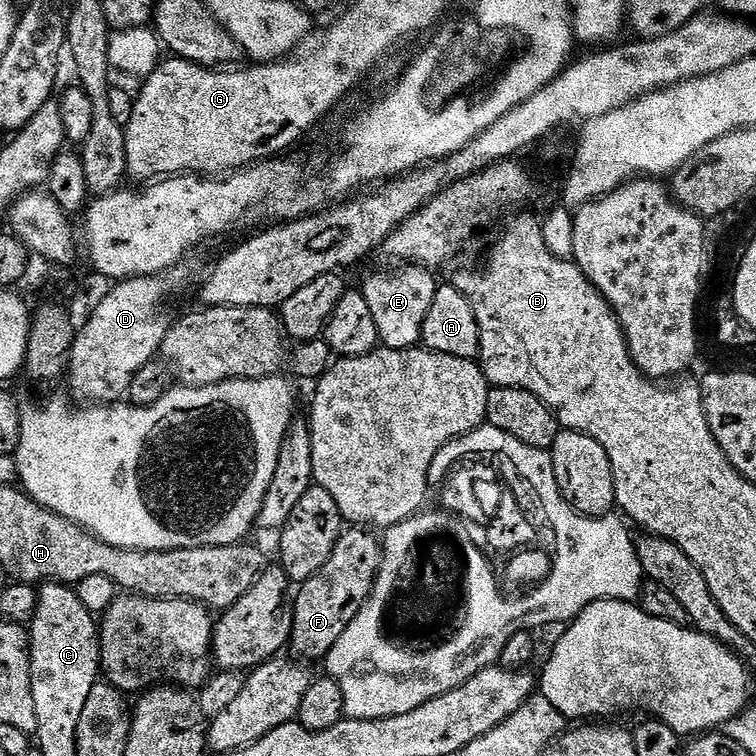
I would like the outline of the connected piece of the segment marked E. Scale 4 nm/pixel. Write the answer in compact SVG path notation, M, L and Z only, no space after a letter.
M404 266L401 272L376 272L362 285L366 306L374 314L374 326L378 326L380 344L385 348L402 350L415 348L421 343L422 326L430 306L434 303L434 294L438 287L429 269L419 266Z

